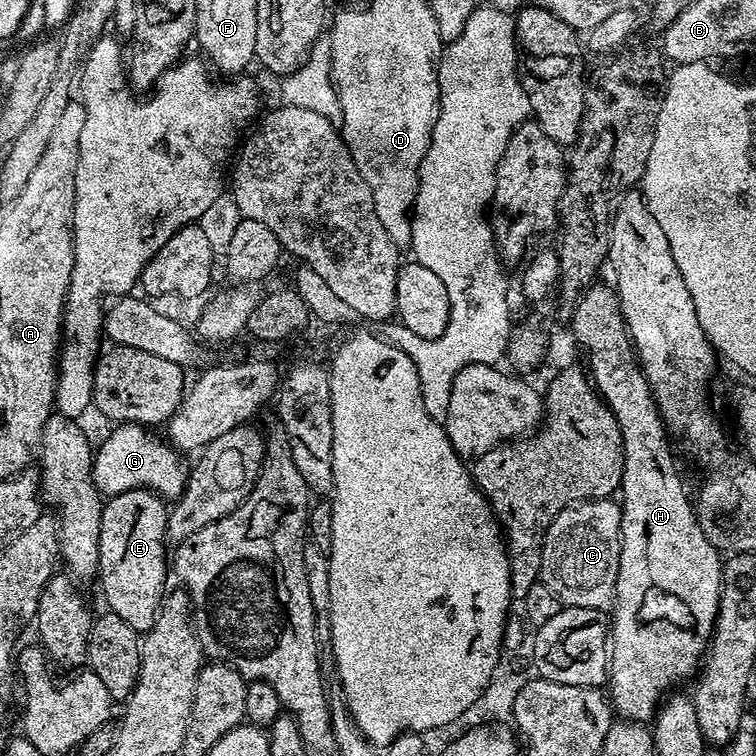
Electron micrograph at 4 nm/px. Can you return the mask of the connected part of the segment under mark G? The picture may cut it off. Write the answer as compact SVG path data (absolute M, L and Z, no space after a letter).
M125 424L113 427L112 434L105 440L104 445L99 445L92 462L92 481L96 483L96 491L105 497L111 498L135 488L148 488L165 498L179 498L184 493L185 485L190 475L189 469L184 469L180 461L181 453L171 443L163 442L155 436L155 431L149 430L143 424Z

